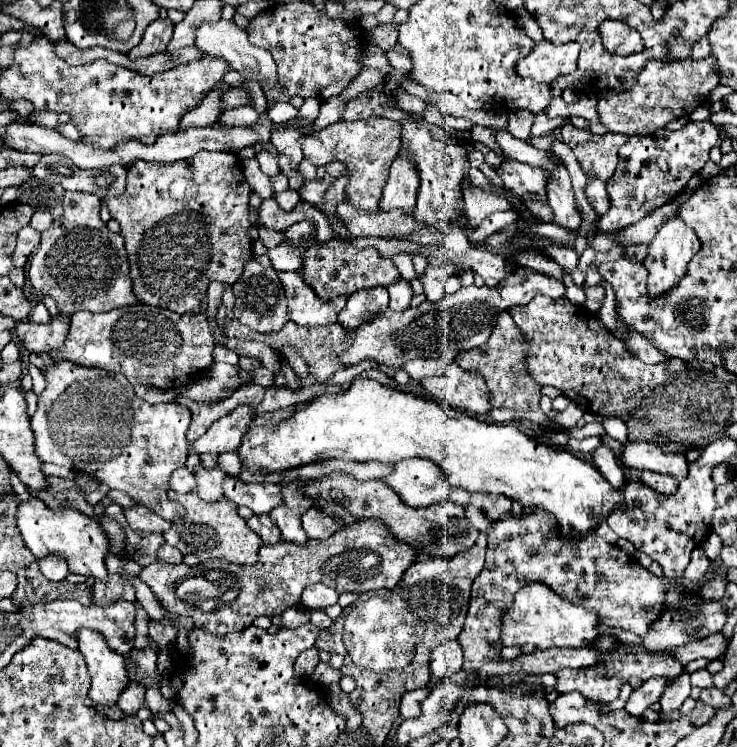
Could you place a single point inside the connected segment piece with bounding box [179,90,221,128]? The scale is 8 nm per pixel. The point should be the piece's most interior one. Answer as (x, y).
(205, 114)

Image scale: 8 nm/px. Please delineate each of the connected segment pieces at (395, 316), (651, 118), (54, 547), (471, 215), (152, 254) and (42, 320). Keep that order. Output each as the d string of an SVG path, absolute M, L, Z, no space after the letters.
M523 268L491 288L489 286L479 288L471 284L455 294L445 296L437 304L423 302L421 306L407 308L405 312L387 310L379 318L357 328L357 332L351 336L351 346L339 354L339 362L343 366L353 366L363 360L373 360L379 366L401 368L405 362L413 358L439 358L447 350L463 352L483 346L501 312L513 306L523 306L531 302L531 298L535 298L537 294L561 298L565 296L565 286L563 282L551 276L539 274L531 268Z
M711 56L703 58L703 62L695 62L691 58L673 64L647 62L635 86L627 90L627 94L603 94L603 98L599 98L597 102L597 110L601 116L601 124L609 132L619 132L627 136L649 136L655 130L665 128L671 120L689 116L693 108L703 104L703 100L717 84L719 76L711 66Z
M29 498L27 502L17 504L17 530L23 536L25 546L37 556L61 556L69 572L93 576L99 580L107 580L107 568L105 568L105 554L109 552L109 540L103 534L101 526L93 522L89 516L85 516L79 510L49 510L41 500Z
M469 188L469 190L463 190L463 196L465 196L465 216L469 220L467 232L477 228L477 224L493 212L509 212L509 210L519 212L519 208L515 208L509 200L493 194L491 190Z
M203 150L183 162L157 164L135 162L127 174L127 188L121 196L105 198L111 216L121 226L125 248L129 254L129 270L133 278L133 294L139 302L175 310L177 314L197 314L201 310L201 296L211 280L223 280L233 284L241 278L243 268L253 260L253 248L249 238L249 194L251 188L243 178L239 158L231 152Z
M39 302L33 310L31 310L31 314L29 314L29 318L27 318L29 322L39 322L39 324L47 324L49 320L51 320L51 316L49 316L49 312L47 312L47 308L45 308L45 304L43 302Z

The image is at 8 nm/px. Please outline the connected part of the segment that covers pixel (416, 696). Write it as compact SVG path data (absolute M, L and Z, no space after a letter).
M419 688L419 690L413 690L413 692L407 692L401 700L401 716L403 718L415 718L421 714L419 706L421 702L429 696L429 688Z

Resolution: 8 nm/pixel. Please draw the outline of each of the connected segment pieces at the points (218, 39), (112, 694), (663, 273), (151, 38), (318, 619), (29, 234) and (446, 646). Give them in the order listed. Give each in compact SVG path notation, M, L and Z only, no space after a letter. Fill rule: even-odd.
M219 20L219 22L203 22L197 26L197 38L195 38L195 44L209 56L215 56L215 58L223 58L229 68L237 70L245 80L253 80L253 82L259 82L261 78L265 78L267 82L275 82L277 78L277 64L275 60L271 58L271 54L263 48L255 48L245 30L239 28L235 22L231 20Z
M79 630L77 632L79 652L87 660L87 670L91 676L91 688L89 698L95 704L115 702L129 682L127 670L125 670L125 658L121 654L115 654L105 638L97 630Z
M673 216L667 218L663 222L663 226L659 228L659 232L655 234L653 242L649 244L647 256L645 256L645 268L649 270L649 280L647 280L647 290L651 296L659 296L663 292L667 292L671 286L675 286L679 282L679 278L683 276L683 272L687 270L689 260L693 258L693 254L699 250L699 238L695 234L695 230L691 226L687 226L681 216Z
M157 18L155 22L151 22L143 34L143 40L139 46L135 46L129 52L129 58L141 58L141 56L153 56L161 50L161 46L165 46L171 38L171 30L173 30L173 22L169 18Z
M315 610L315 612L311 612L311 624L317 624L323 630L323 628L329 628L331 624L335 624L335 620L329 618L323 610Z
M31 226L21 228L19 234L17 234L17 248L15 248L13 256L11 256L13 264L17 268L23 268L25 262L27 262L27 258L31 256L31 252L37 248L37 244L39 244L39 232L33 230Z
M457 640L441 642L431 650L431 676L437 680L449 678L451 674L459 672L463 664L463 650Z

